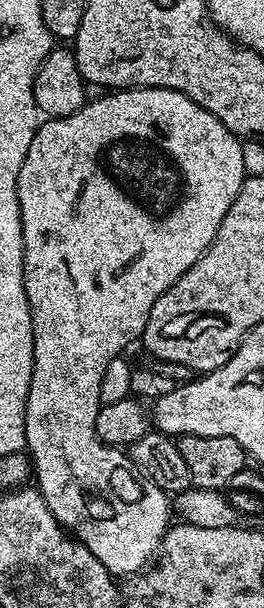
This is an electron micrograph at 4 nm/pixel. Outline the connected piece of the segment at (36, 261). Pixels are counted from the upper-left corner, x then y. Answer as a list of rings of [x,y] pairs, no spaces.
[[[139,87],[137,89],[119,89],[111,92],[109,95],[102,96],[106,97],[100,98],[99,101],[94,101],[94,99],[87,100],[82,109],[72,115],[43,120],[32,139],[32,147],[28,147],[28,155],[24,155],[24,167],[20,167],[18,202],[20,203],[20,215],[22,216],[22,238],[24,239],[24,291],[28,295],[30,314],[32,315],[32,323],[34,324],[34,366],[32,367],[32,383],[26,396],[25,452],[32,462],[32,477],[36,482],[36,488],[44,495],[44,503],[48,503],[48,511],[52,511],[54,518],[62,524],[63,529],[67,533],[73,536],[75,541],[79,541],[81,545],[88,547],[88,551],[92,551],[92,555],[96,555],[96,559],[100,559],[100,563],[104,563],[104,567],[111,575],[118,579],[126,579],[131,575],[143,572],[155,560],[156,554],[161,550],[166,530],[172,524],[172,501],[163,489],[156,487],[156,483],[149,481],[134,466],[132,459],[121,448],[106,445],[96,435],[94,424],[96,423],[98,410],[102,405],[102,400],[100,399],[100,379],[104,379],[104,371],[107,369],[108,363],[112,363],[112,359],[123,356],[127,352],[125,349],[133,341],[135,344],[141,338],[144,327],[148,323],[148,315],[152,311],[156,299],[160,299],[160,295],[164,295],[164,291],[168,291],[168,287],[172,287],[172,283],[176,283],[176,279],[180,279],[180,275],[184,275],[188,271],[188,267],[192,267],[192,263],[196,263],[196,259],[200,259],[200,255],[204,255],[204,251],[212,243],[216,231],[220,231],[220,223],[224,223],[224,215],[228,215],[228,207],[232,207],[236,195],[240,195],[240,187],[246,181],[247,175],[244,171],[243,142],[228,127],[224,127],[224,123],[220,123],[220,119],[216,119],[216,115],[212,115],[207,109],[200,107],[192,99],[188,99],[188,95],[184,95],[175,89],[143,89]]]

